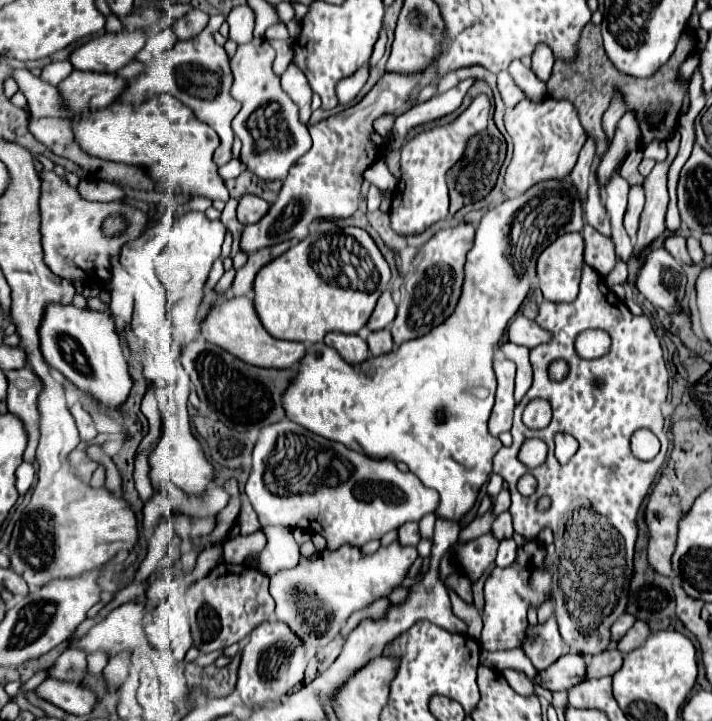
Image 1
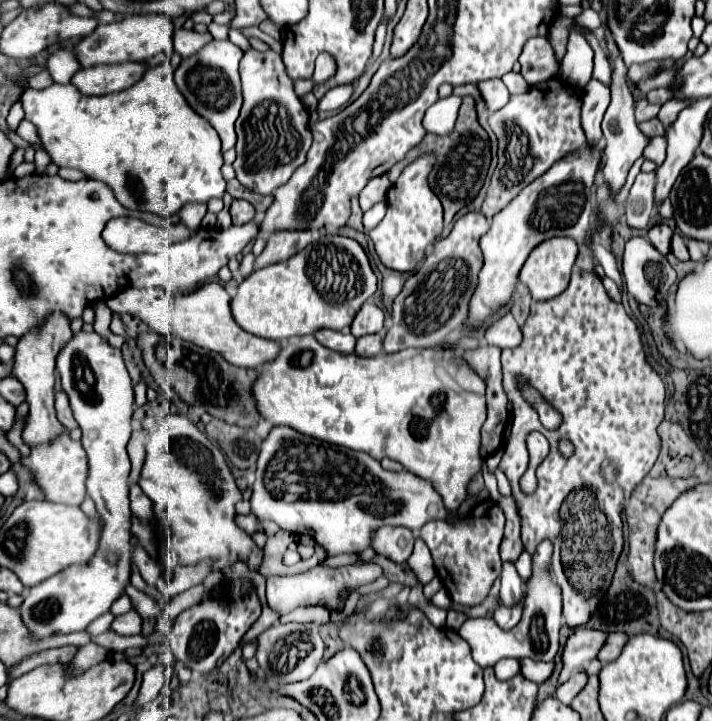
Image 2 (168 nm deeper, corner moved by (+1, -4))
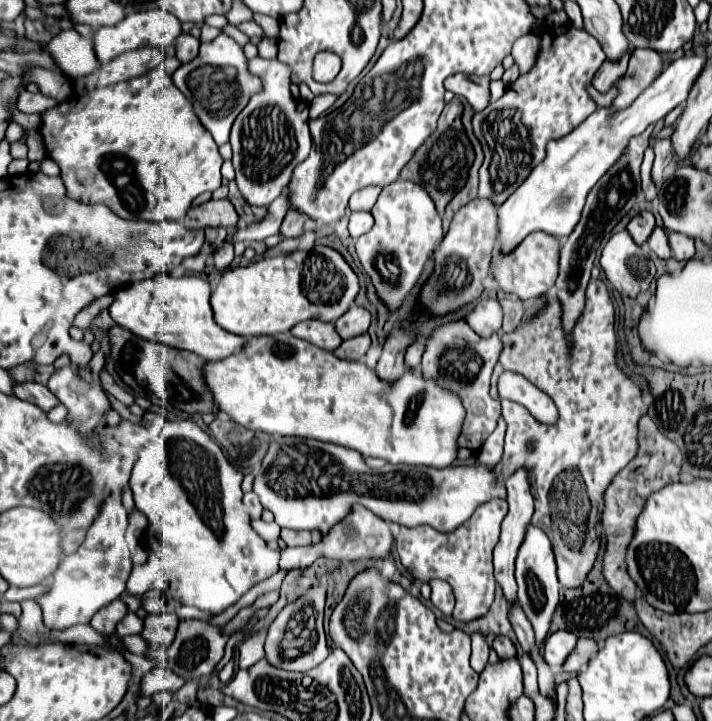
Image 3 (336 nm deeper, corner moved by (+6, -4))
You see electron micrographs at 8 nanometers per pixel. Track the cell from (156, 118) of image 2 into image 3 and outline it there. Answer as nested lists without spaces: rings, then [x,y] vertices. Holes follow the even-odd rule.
[[[161,67],[151,69],[151,73],[145,73],[143,77],[131,79],[131,81],[123,81],[123,83],[115,83],[115,85],[107,85],[107,87],[99,87],[91,93],[79,95],[79,97],[71,97],[59,105],[55,105],[53,109],[45,111],[41,115],[41,135],[49,157],[59,165],[61,169],[61,179],[65,183],[67,189],[67,197],[71,197],[73,201],[81,201],[81,203],[103,203],[107,205],[113,213],[117,213],[123,219],[141,219],[141,221],[155,221],[155,223],[163,223],[165,219],[169,221],[181,221],[187,213],[187,209],[191,207],[193,199],[205,191],[215,191],[221,187],[221,163],[223,157],[219,155],[217,143],[213,141],[211,133],[201,125],[199,117],[193,111],[191,101],[187,101],[187,97],[173,85],[171,75],[167,75],[167,71]]]

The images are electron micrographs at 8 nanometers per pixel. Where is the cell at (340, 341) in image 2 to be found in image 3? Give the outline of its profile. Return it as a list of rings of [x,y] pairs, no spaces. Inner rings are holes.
[[[303,321],[291,329],[291,335],[305,339],[325,351],[335,351],[341,345],[341,337],[337,335],[333,323],[323,323],[323,321]]]

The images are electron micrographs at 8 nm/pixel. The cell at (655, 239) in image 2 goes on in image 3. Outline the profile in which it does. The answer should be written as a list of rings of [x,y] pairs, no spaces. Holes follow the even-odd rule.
[[[641,211],[627,223],[627,231],[631,233],[631,237],[637,245],[645,245],[645,241],[649,239],[653,229],[655,229],[655,217],[651,211]]]

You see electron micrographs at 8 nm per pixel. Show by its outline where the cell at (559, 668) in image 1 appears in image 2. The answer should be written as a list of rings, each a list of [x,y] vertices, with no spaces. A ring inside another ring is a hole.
[[[522,659],[520,661],[520,669],[522,669],[522,675],[528,681],[534,681],[534,683],[542,685],[542,683],[546,683],[552,677],[552,673],[554,673],[554,661],[540,663],[540,661],[532,661],[532,659]]]

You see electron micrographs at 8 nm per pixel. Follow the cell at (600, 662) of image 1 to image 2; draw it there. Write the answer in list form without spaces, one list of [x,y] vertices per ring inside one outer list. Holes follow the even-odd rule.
[[[580,671],[580,673],[572,675],[564,685],[560,685],[554,695],[556,695],[556,699],[560,699],[564,705],[570,705],[572,699],[586,687],[586,683],[588,683],[588,673],[586,673],[586,671]]]

